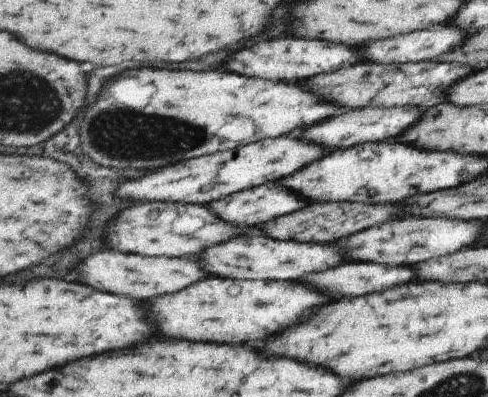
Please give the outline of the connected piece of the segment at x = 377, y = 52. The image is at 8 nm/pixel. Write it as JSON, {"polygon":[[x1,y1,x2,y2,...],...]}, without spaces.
{"polygon":[[436,24,435,26,428,26,423,30,411,31,402,35,393,35,386,39,376,41,376,43,366,43,366,45,362,45,358,49,360,49,360,53,368,61,374,61,374,63,406,63,406,61,418,63,418,61,425,62,433,60,436,56,450,51,453,47,459,47,459,43,468,34,471,33,462,32,454,26]]}

